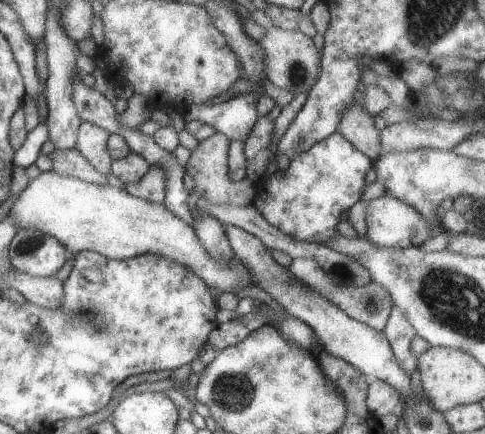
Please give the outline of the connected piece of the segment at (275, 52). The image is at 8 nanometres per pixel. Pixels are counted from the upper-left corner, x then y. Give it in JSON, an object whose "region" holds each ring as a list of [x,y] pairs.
{"region":[[[276,26],[266,30],[266,35],[259,40],[264,49],[264,65],[266,77],[283,90],[290,91],[294,96],[308,93],[317,82],[316,78],[321,67],[321,53],[314,45],[314,41],[301,30],[283,30]]]}

